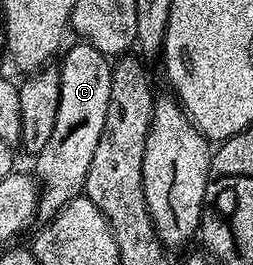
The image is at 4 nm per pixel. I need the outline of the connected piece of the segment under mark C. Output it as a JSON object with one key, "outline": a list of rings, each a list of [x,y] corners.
{"outline":[[[75,40],[69,46],[62,51],[63,62],[58,63],[57,124],[45,148],[41,148],[41,152],[33,158],[33,174],[41,187],[37,214],[43,220],[54,218],[64,204],[84,193],[89,164],[93,164],[93,152],[97,152],[97,140],[101,140],[101,132],[105,128],[105,112],[109,108],[112,63],[108,55],[97,52],[93,44],[82,40]]]}

